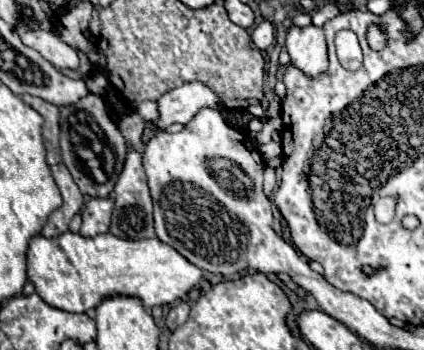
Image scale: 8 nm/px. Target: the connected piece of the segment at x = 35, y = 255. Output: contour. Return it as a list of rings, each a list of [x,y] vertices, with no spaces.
[[[65,232],[57,238],[35,236],[29,242],[27,274],[37,294],[65,312],[87,312],[111,296],[133,296],[149,310],[181,300],[203,278],[203,270],[183,258],[175,248],[155,238],[121,240],[113,234],[83,238]]]

